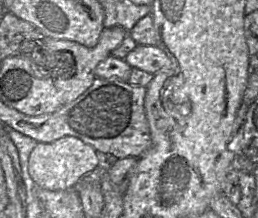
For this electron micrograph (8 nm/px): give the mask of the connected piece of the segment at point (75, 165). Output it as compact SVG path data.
M65 136L50 143L37 143L28 160L28 172L34 183L39 188L49 191L71 189L98 167L98 152L74 136Z

